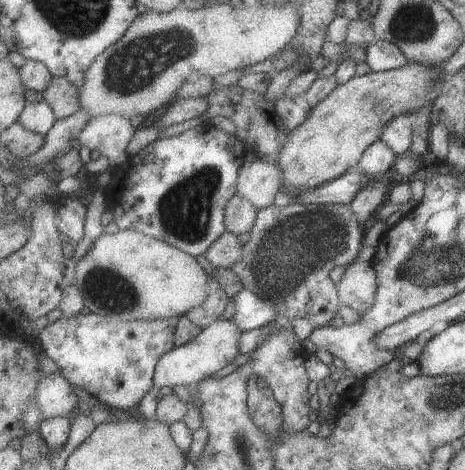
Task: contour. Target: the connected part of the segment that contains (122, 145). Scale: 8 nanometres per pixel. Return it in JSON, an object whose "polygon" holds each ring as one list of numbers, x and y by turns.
{"polygon":[[117,113,107,114,91,119,91,122,79,135,78,145,86,146,90,151,97,150,111,160,112,168,119,169,130,159,131,155,128,153,127,147,135,134,137,134,137,127,135,128,131,124,131,119]]}

